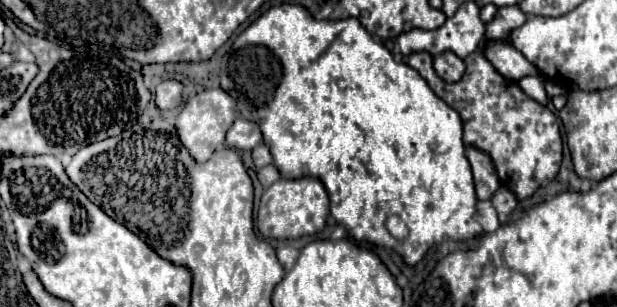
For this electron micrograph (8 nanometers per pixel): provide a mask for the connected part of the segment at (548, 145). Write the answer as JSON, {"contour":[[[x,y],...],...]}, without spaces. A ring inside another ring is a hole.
{"contour":[[[480,49],[466,57],[462,81],[450,87],[432,71],[432,55],[410,55],[406,63],[424,77],[440,99],[462,113],[464,143],[490,155],[500,183],[518,199],[532,197],[544,183],[556,179],[562,161],[562,136],[556,115],[528,97],[518,83],[512,87],[512,81],[502,77]]]}

